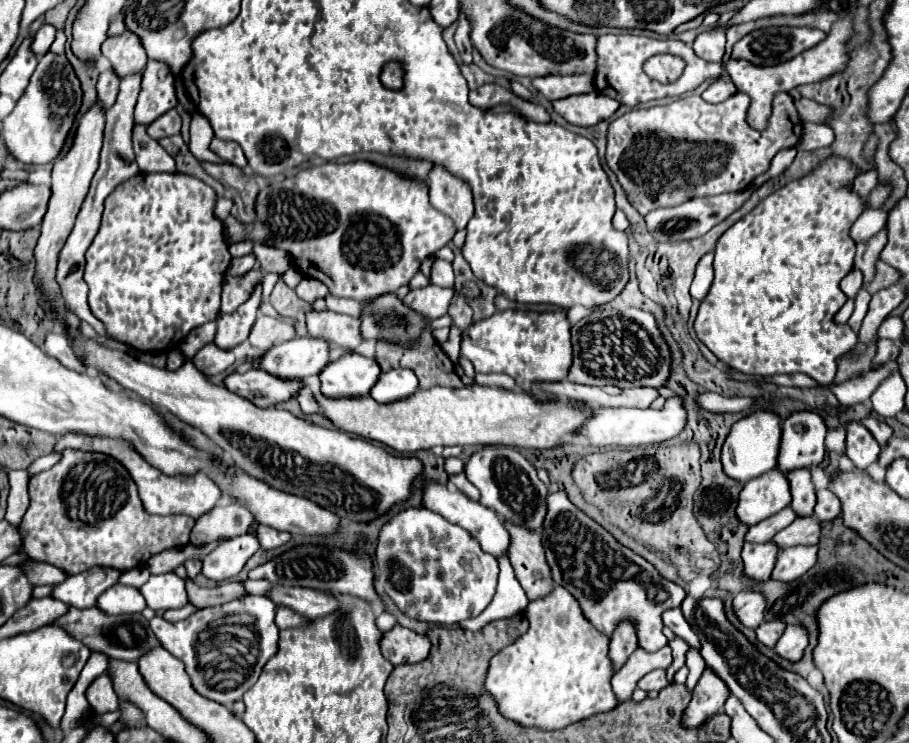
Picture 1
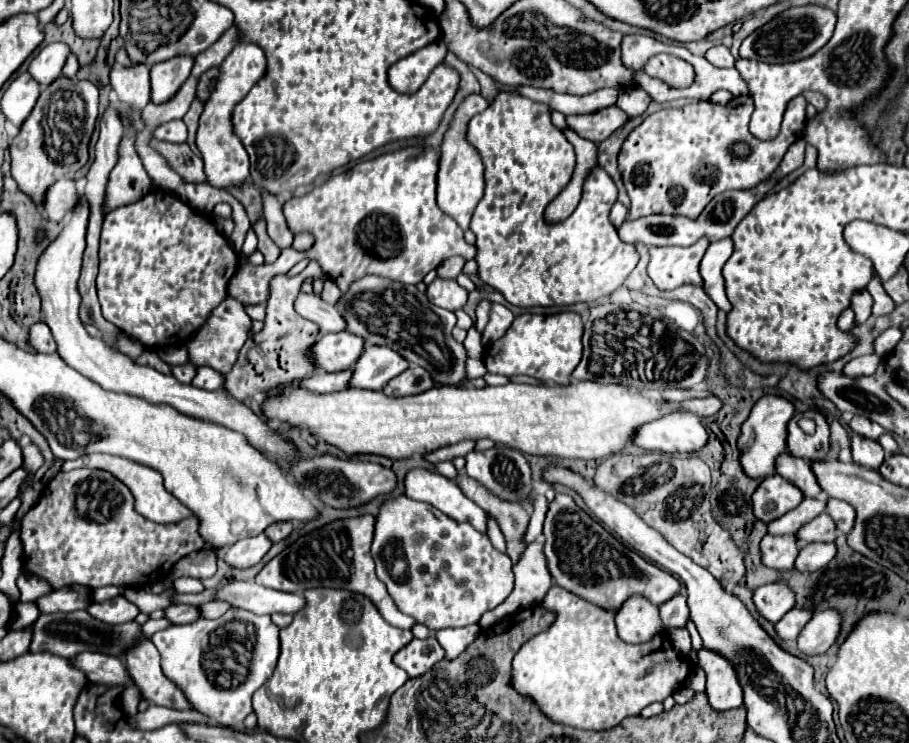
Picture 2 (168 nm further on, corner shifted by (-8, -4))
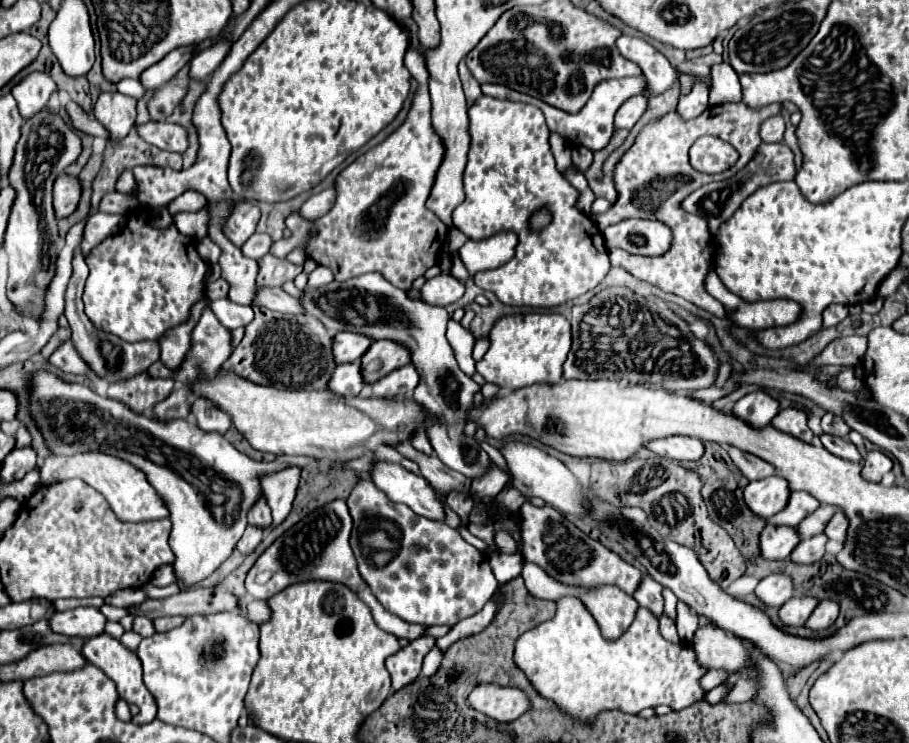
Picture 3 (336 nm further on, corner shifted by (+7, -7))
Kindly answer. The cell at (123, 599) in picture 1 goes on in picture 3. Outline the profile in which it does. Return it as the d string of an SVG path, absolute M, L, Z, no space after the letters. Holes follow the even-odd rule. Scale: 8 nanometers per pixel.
M79 607L73 611L55 613L49 619L49 627L57 631L57 635L65 637L95 637L103 633L107 619L95 607Z

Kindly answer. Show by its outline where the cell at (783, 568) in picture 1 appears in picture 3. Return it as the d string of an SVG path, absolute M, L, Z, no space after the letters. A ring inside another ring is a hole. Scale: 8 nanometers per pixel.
M815 535L813 539L805 539L801 541L793 553L791 559L795 563L815 563L825 555L825 543L827 543L827 535Z

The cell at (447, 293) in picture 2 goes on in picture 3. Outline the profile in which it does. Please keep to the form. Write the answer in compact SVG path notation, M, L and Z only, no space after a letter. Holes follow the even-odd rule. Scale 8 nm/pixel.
M441 273L433 279L427 279L421 293L423 293L425 303L445 307L445 305L451 305L463 297L465 285L459 279L455 279L451 273Z

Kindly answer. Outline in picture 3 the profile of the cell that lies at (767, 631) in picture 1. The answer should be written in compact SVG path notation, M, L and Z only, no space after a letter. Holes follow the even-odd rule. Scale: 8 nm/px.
M795 595L791 597L781 609L779 609L779 617L785 625L793 625L793 627L799 627L803 625L809 615L813 613L813 609L817 607L817 599L813 597L805 597L805 595Z

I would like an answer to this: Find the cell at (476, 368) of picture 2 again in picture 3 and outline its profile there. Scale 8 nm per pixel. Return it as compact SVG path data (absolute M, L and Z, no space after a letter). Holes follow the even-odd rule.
M451 319L447 325L447 340L455 351L455 359L461 367L461 371L467 375L473 375L475 373L475 361L471 357L471 351L473 351L475 337L473 337L471 329L465 329L461 323Z

